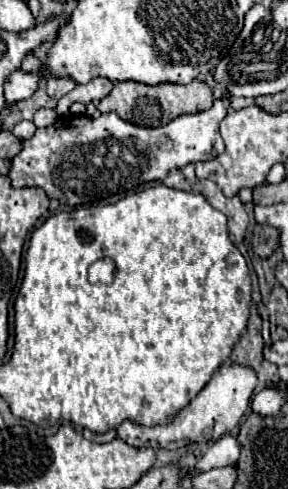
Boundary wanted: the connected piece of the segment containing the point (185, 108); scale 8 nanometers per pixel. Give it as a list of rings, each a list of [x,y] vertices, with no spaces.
[[[197,79],[187,85],[161,83],[161,85],[153,85],[153,87],[137,83],[137,81],[121,81],[121,83],[115,83],[111,95],[101,99],[97,109],[101,113],[115,111],[121,119],[125,119],[133,125],[139,125],[139,127],[159,127],[159,125],[167,125],[169,121],[173,121],[179,115],[199,113],[199,111],[209,109],[211,105],[213,105],[213,91],[207,87],[207,83],[197,81]]]

